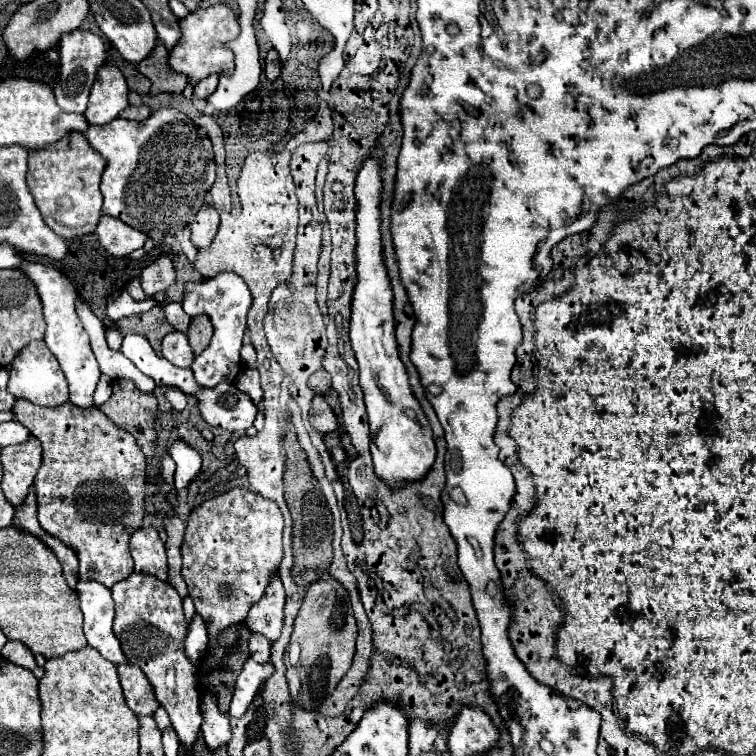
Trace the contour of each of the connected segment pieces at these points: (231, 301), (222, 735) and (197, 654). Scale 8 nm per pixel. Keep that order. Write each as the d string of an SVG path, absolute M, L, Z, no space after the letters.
M222 272L216 278L202 280L202 282L188 282L186 284L186 298L184 298L184 312L188 316L198 316L206 314L210 316L214 324L214 336L208 344L208 348L198 354L190 366L196 384L202 388L212 388L220 384L222 380L234 382L236 376L240 374L240 348L242 348L242 338L246 330L246 314L252 304L252 294L244 280L232 272Z
M206 694L200 702L200 714L204 718L202 722L202 738L208 750L218 750L220 746L226 746L232 736L232 728L228 718L218 710L216 700L212 694Z
M197 613L189 625L186 641L184 644L185 655L193 662L198 664L204 652L206 652L208 644L208 635L206 625Z

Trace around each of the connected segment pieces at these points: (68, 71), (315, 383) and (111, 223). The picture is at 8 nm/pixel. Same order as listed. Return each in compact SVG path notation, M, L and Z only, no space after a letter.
M76 28L60 36L60 78L54 86L54 92L56 92L56 102L60 108L64 108L64 112L84 112L86 110L88 94L96 80L98 66L102 66L106 58L108 54L106 54L104 42L100 40L100 36L92 34L90 30Z
M318 370L318 372L314 372L314 374L310 376L308 386L310 386L316 394L326 394L326 392L332 388L332 380L330 380L330 376L328 376L326 370Z
M102 216L96 228L96 234L100 238L100 244L116 258L124 258L132 254L134 250L142 248L146 242L146 234L124 224L122 220L114 216Z

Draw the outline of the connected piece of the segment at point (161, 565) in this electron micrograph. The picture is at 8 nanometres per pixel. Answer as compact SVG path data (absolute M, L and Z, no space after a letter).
M138 528L130 538L130 554L134 558L134 570L152 574L160 580L168 580L166 548L156 528Z

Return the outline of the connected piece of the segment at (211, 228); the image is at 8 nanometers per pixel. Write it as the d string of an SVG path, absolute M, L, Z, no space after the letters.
M204 204L204 208L200 208L200 212L194 216L194 222L190 224L192 242L196 244L196 248L210 246L210 242L214 240L214 236L218 232L218 224L220 224L220 216L218 216L216 208Z

